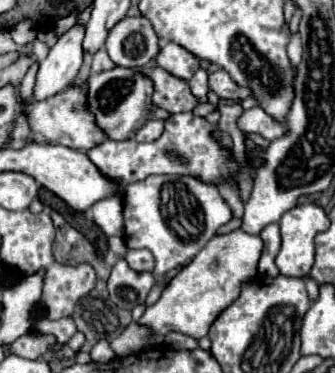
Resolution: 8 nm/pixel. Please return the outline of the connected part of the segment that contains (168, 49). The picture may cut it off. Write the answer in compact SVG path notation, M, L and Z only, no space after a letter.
M166 43L160 49L160 55L156 57L158 67L162 67L164 71L184 81L192 79L192 75L198 69L198 63L200 61L194 55L188 55L188 51L184 51L182 47L176 47L176 43Z

